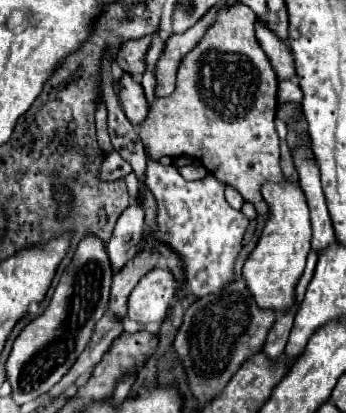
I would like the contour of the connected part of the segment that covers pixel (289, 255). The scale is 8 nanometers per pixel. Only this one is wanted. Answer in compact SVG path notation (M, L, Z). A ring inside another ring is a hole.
M291 182L265 184L263 198L269 200L269 220L261 234L259 244L243 266L243 280L261 310L289 312L295 308L295 286L303 274L307 254L311 250L311 222L309 208L301 188Z

